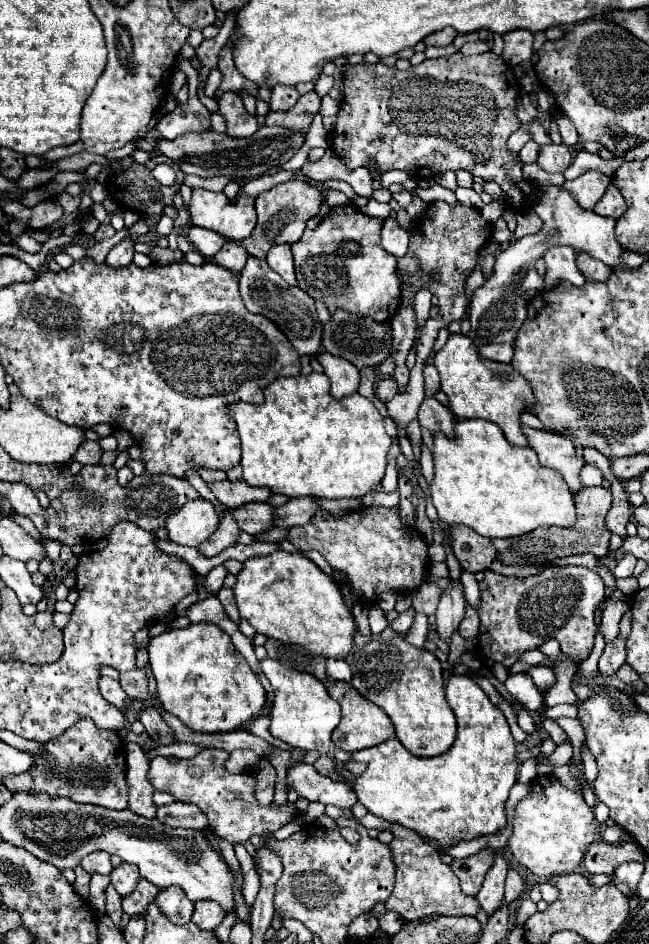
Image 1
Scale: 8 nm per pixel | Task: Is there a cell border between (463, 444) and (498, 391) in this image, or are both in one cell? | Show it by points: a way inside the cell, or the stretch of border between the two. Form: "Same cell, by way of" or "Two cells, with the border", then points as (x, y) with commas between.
Two cells, with the border (458, 419), (485, 419), (495, 422), (503, 431), (509, 444), (518, 447), (528, 447)

